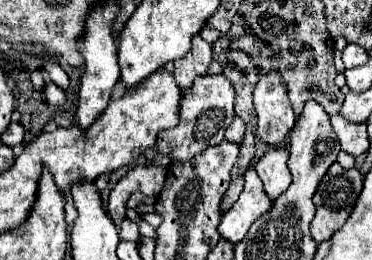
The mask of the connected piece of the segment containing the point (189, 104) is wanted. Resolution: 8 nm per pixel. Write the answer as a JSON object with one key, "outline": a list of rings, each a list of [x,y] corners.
{"outline":[[[198,76],[194,80],[192,88],[184,90],[180,100],[180,112],[178,112],[178,126],[162,130],[156,140],[156,150],[162,156],[168,156],[170,162],[186,162],[192,160],[198,152],[204,152],[208,146],[214,146],[222,142],[224,130],[234,118],[234,88],[226,80],[226,76]]]}

